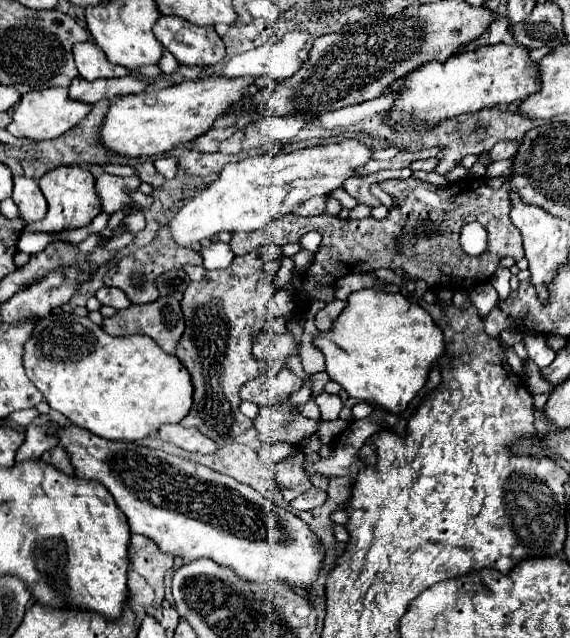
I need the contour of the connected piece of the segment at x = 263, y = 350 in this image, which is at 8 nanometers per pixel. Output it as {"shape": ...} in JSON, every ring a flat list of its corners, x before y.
{"shape":[[260,331,258,335,254,335,252,355,254,359,266,361,270,365,270,371,266,375,276,375,278,371,288,367,288,357,298,355,298,343,290,331,282,335,274,335,272,331]]}

